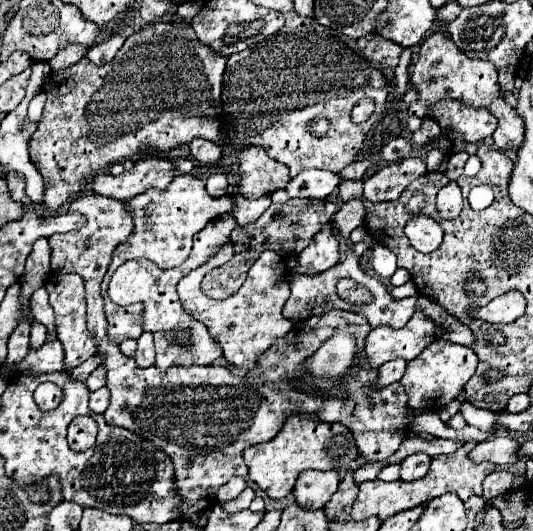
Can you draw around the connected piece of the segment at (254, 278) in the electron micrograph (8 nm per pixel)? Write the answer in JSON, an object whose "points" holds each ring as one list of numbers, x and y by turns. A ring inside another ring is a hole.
{"points":[[224,243,218,253,208,259,206,263,190,271,180,283,178,283,178,295,182,307,198,321,202,321,210,335,222,343,224,357,228,363,232,363,238,369,250,371,258,357,282,335,286,335,294,325,290,319,284,319,282,307,290,297,290,273,286,271,286,261,274,251,262,251,262,255,254,261,254,265,248,271,248,277,244,285,228,299,224,301,212,301,200,291,202,277,212,269,223,265,234,255,234,245]]}

